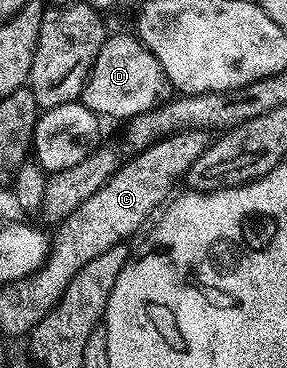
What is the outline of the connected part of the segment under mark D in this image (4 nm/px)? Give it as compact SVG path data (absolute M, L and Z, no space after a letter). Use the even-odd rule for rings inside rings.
M110 34L93 62L93 68L81 91L80 102L98 117L105 115L109 119L134 119L139 113L147 113L153 107L159 107L171 95L171 84L163 73L163 65L141 43L136 34Z

